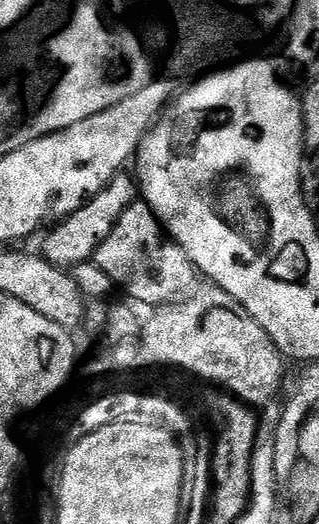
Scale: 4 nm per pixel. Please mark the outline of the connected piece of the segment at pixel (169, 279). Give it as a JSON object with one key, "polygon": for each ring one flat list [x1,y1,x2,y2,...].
{"polygon":[[146,202,128,206,113,226,109,238,101,242,93,257,95,264,109,274,109,278,136,305,162,306,178,301,196,287,197,269,185,250,167,235,155,211]]}

